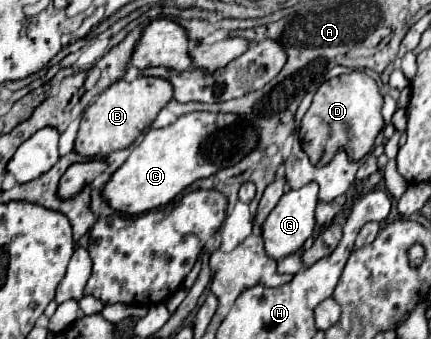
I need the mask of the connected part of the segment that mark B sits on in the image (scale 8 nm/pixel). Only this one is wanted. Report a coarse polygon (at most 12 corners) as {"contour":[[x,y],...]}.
{"contour":[[165,78],[117,80],[85,110],[81,156],[129,148],[173,98]]}

